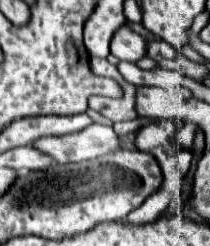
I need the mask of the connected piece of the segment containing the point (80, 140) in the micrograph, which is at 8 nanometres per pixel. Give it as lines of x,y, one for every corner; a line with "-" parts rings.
89,124
87,128
65,136
43,136
31,146
51,156
59,164
93,160
95,156
103,156
115,148
121,148
113,128
103,124

